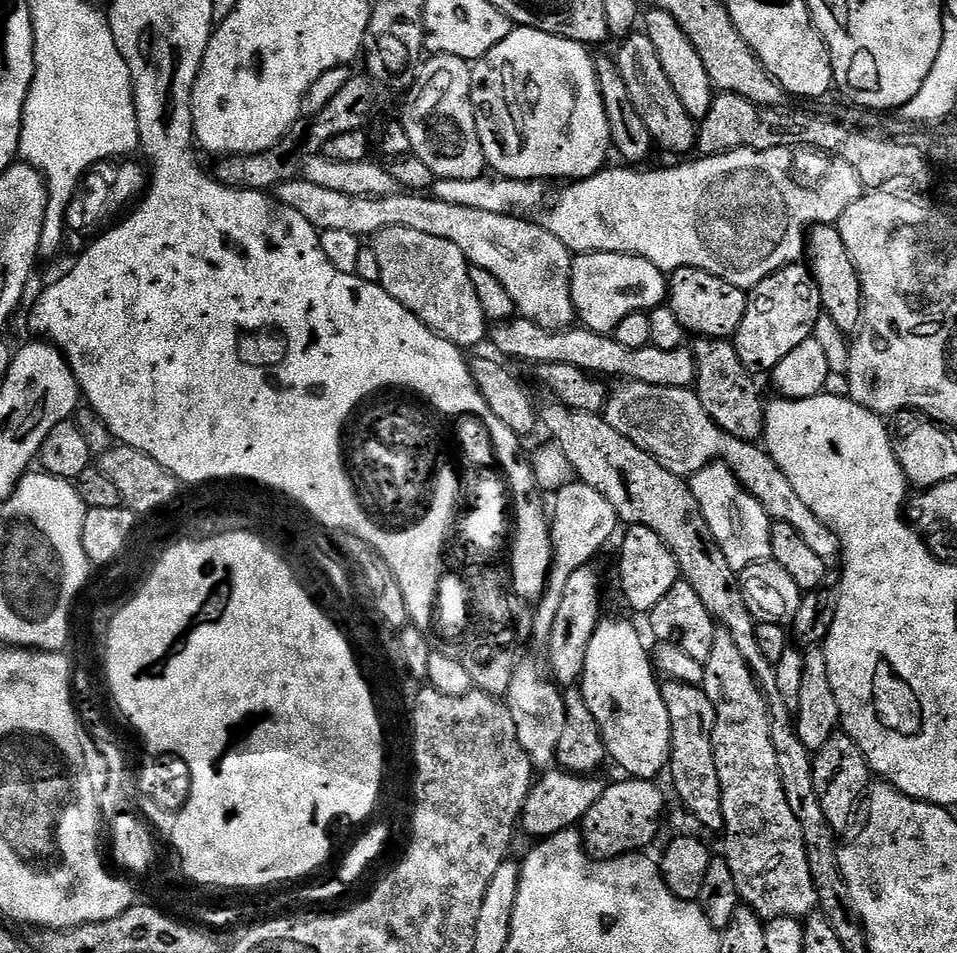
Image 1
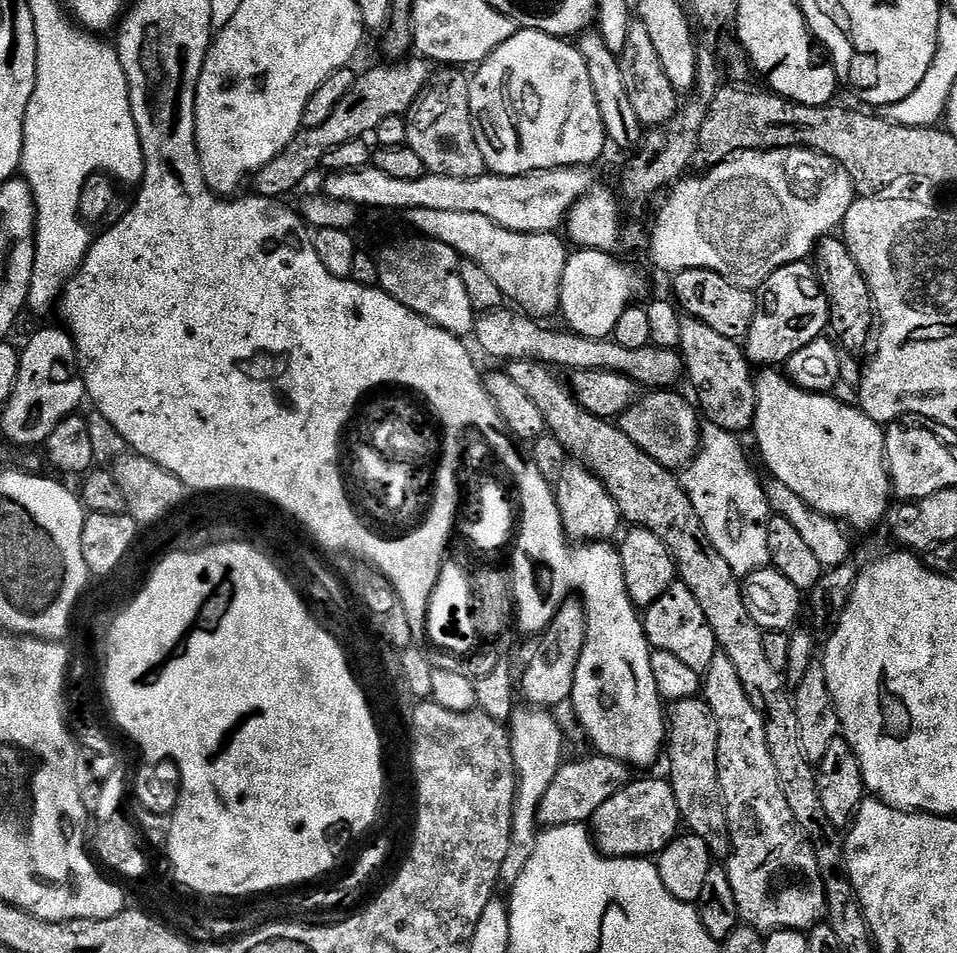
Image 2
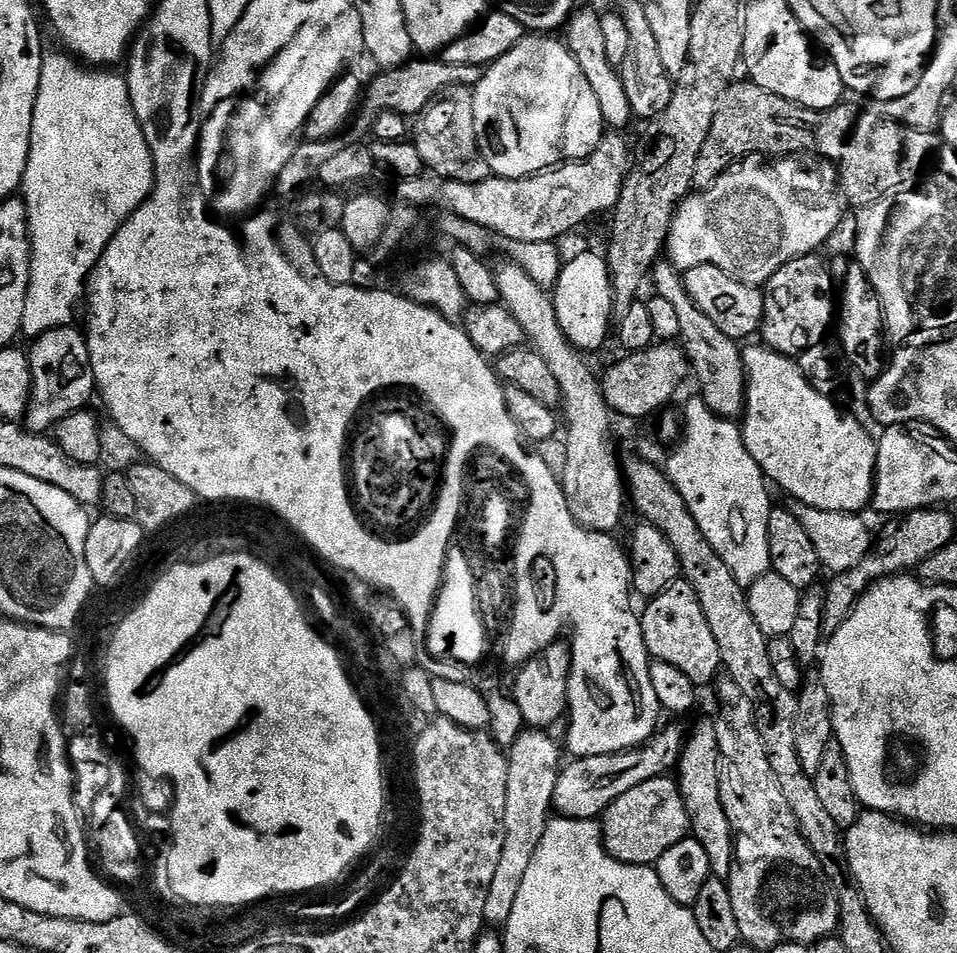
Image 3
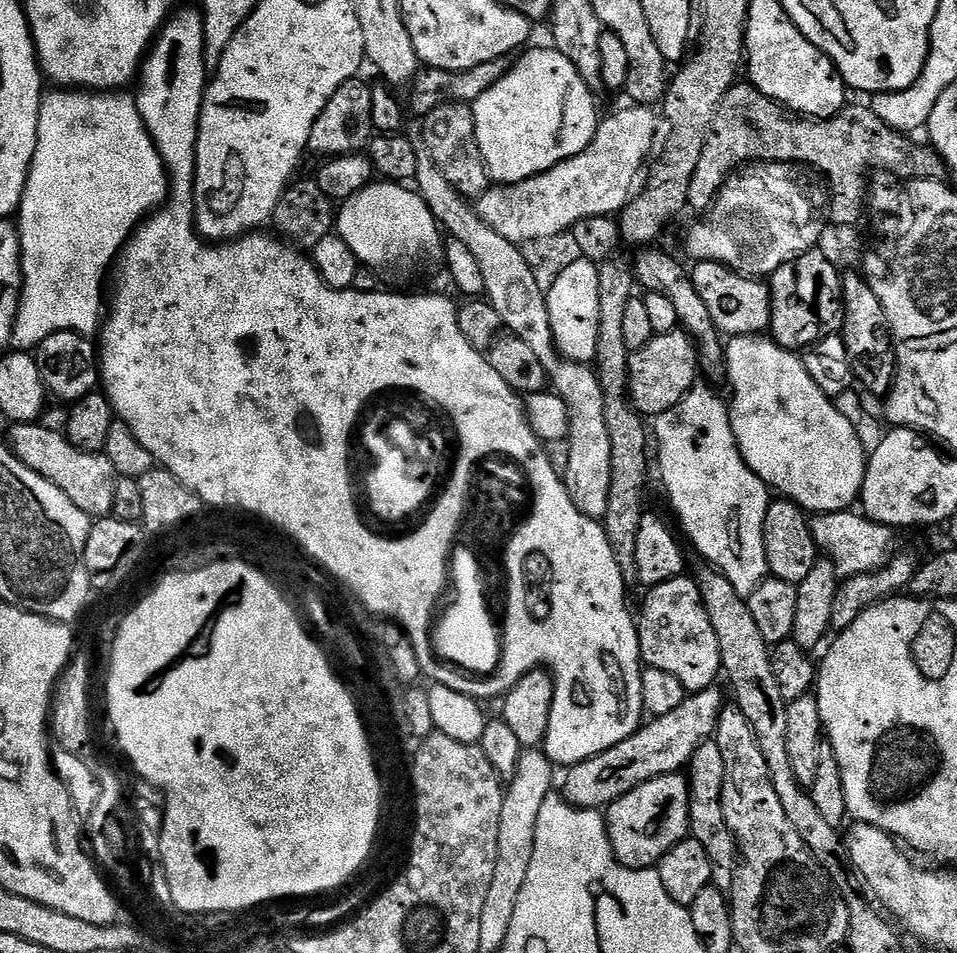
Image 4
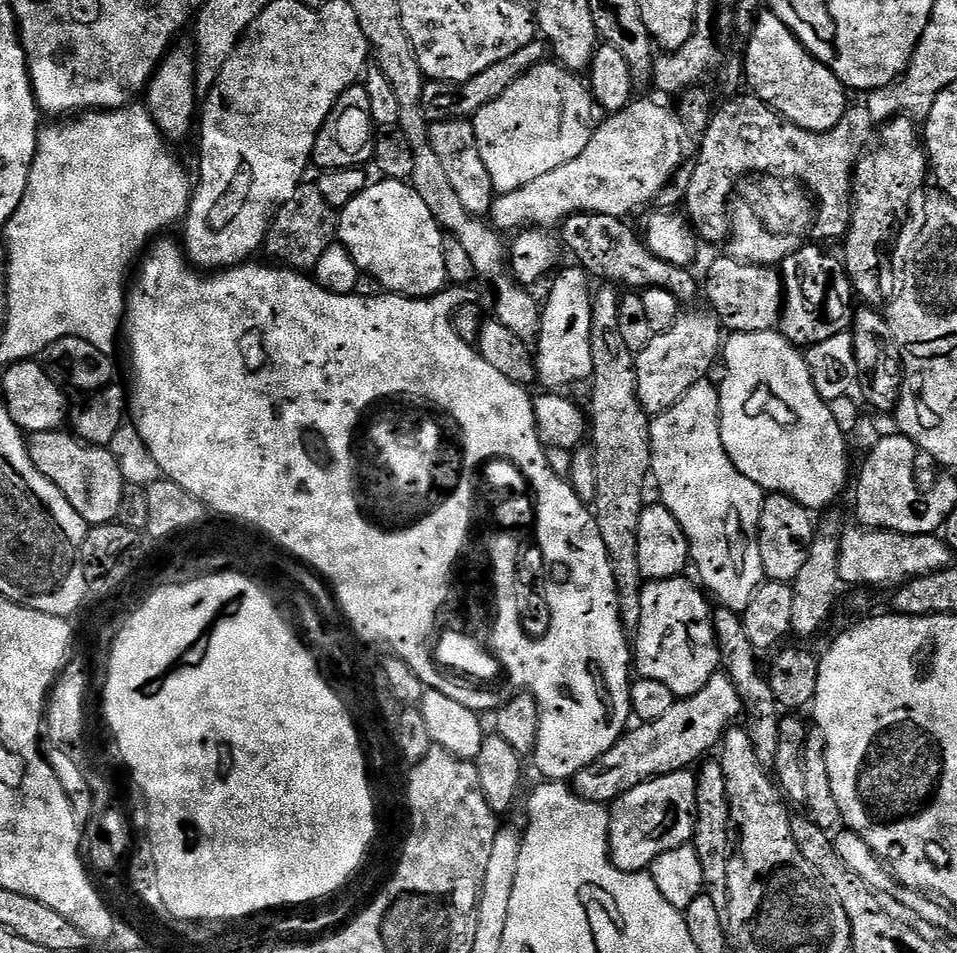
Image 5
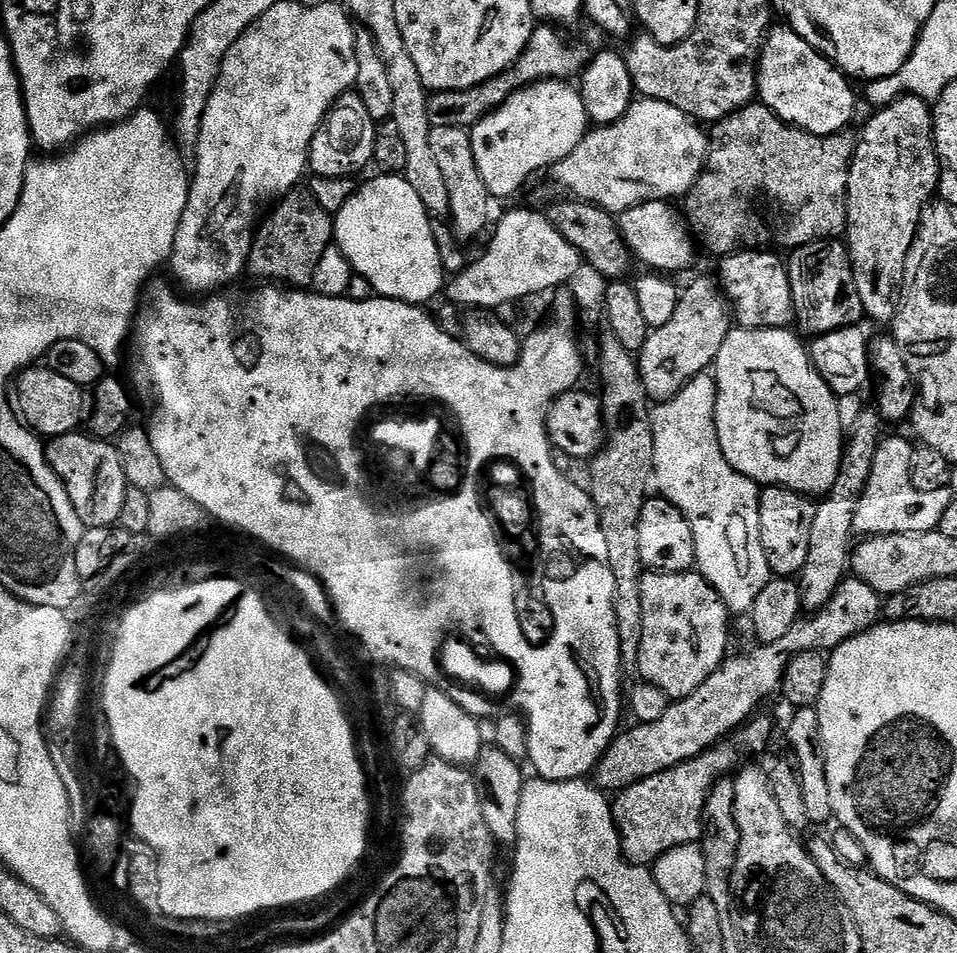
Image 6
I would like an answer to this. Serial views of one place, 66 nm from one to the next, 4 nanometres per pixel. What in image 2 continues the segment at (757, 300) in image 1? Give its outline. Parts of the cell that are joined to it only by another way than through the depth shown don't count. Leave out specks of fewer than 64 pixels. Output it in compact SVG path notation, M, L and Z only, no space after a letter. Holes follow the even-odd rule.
M808 260L783 264L759 289L754 322L742 344L744 355L753 366L784 366L802 346L810 346L829 328L828 299L816 279L815 267Z

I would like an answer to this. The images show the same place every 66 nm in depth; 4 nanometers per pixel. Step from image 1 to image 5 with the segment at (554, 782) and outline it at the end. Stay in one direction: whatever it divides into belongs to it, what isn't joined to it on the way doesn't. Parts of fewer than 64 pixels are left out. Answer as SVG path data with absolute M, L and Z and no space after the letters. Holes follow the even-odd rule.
M717 670L705 688L698 690L698 694L693 696L677 699L670 706L670 710L666 711L664 717L637 723L636 729L633 727L631 730L625 731L619 742L610 746L610 750L606 750L606 754L602 754L594 762L590 762L590 766L578 770L578 774L573 776L570 781L571 787L584 800L605 806L611 805L613 800L626 794L626 790L634 790L634 786L638 786L642 782L653 780L655 776L665 776L671 772L691 769L697 762L703 761L711 753L708 751L712 747L715 749L723 741L724 733L733 727L739 721L736 719L741 719L741 716L742 705L735 682L728 677L727 672Z

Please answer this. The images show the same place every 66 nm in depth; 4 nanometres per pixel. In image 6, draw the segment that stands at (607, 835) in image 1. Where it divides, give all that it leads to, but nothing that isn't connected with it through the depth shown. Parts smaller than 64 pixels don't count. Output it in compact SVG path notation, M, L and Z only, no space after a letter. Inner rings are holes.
M757 715L749 719L739 730L732 733L723 742L714 748L709 748L700 756L688 760L685 764L679 764L676 768L666 770L662 774L654 774L637 784L631 784L614 800L614 815L616 828L620 831L620 849L624 852L624 858L630 864L637 866L655 865L656 859L670 850L674 850L683 844L695 844L704 834L704 807L706 798L712 793L712 787L729 772L735 773L741 767L747 756L760 752L768 744L772 736L772 724L766 717Z

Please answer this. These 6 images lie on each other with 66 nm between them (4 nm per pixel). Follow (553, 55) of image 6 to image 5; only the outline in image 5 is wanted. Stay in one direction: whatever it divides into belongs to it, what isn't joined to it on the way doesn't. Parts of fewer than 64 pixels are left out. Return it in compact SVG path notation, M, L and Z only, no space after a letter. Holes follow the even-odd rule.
M533 42L522 46L522 50L514 50L514 54L510 54L510 58L502 58L502 62L494 62L494 66L482 70L482 74L461 84L428 80L424 86L424 117L430 122L435 122L438 120L467 120L475 116L478 110L482 110L482 106L494 102L494 98L498 98L498 94L502 94L502 90L506 90L518 78L522 78L522 74L526 74L536 64L541 63L545 59L544 52L546 56L546 48L543 43Z

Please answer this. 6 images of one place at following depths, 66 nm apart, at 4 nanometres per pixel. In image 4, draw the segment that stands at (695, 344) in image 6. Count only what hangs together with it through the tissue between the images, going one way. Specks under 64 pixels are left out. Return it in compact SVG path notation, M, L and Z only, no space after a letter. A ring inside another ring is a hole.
M683 330L661 332L646 342L642 350L629 355L627 397L641 416L655 418L682 402L682 398L697 383L696 376L698 357L692 337Z

